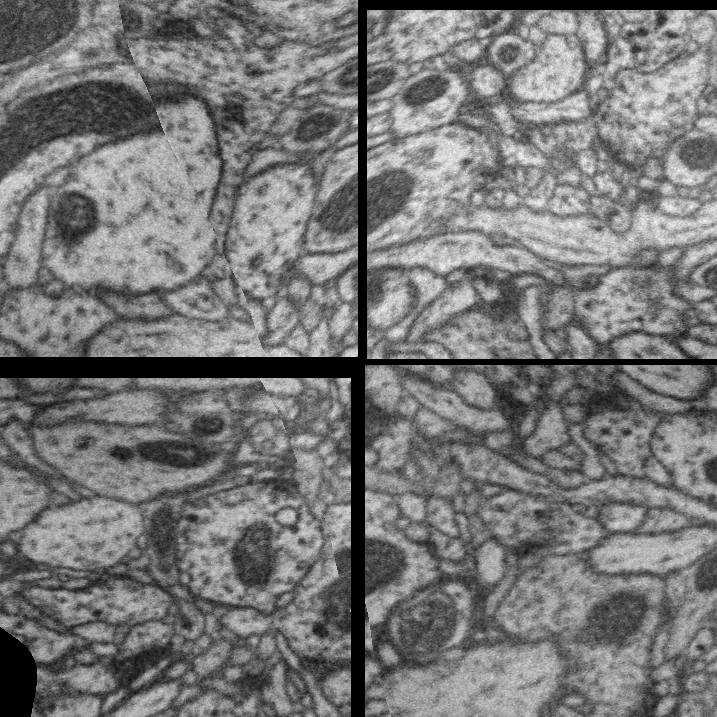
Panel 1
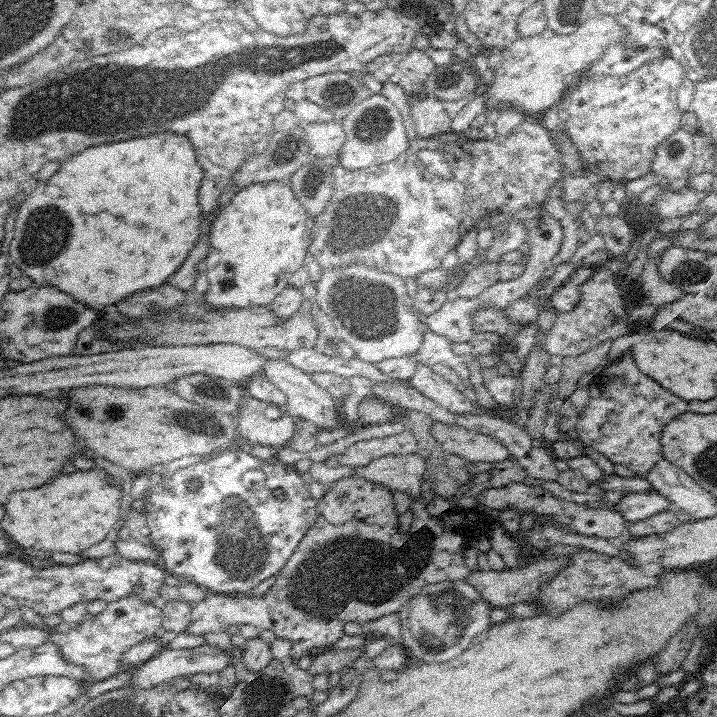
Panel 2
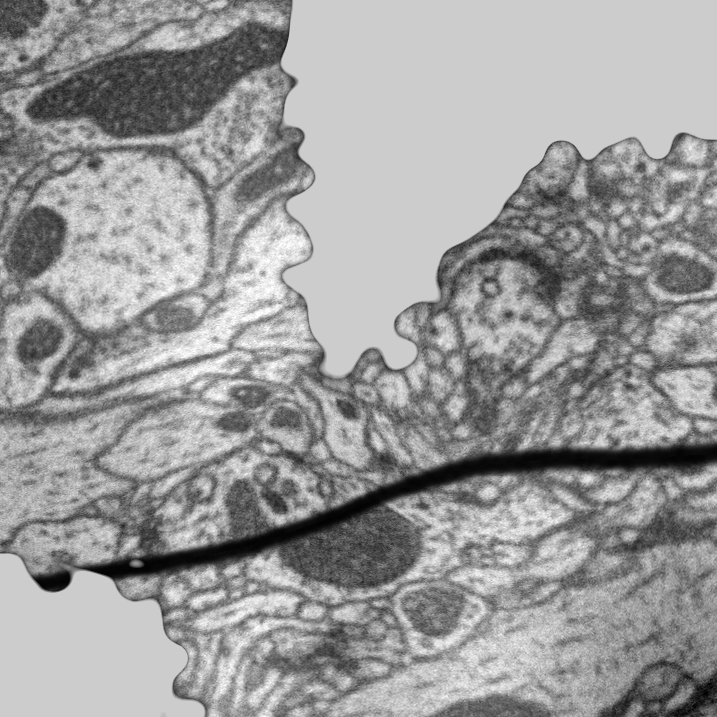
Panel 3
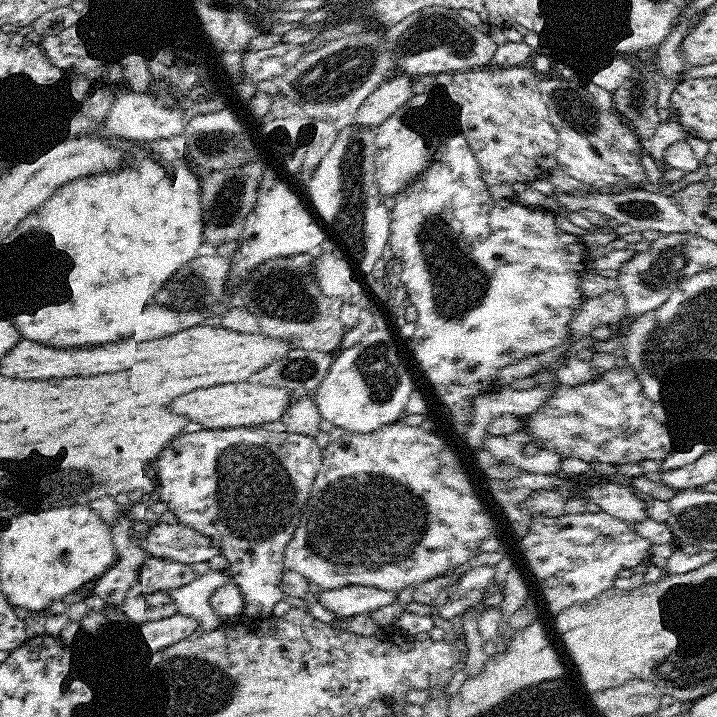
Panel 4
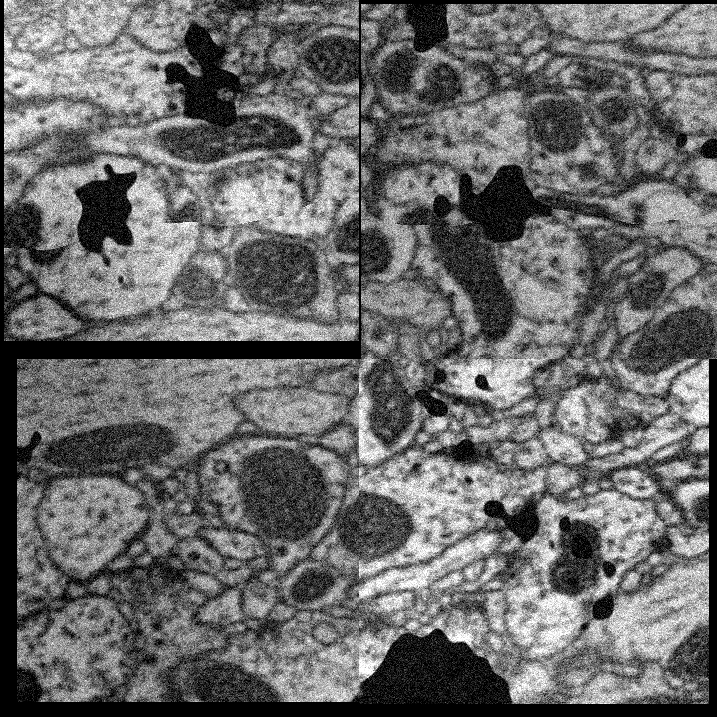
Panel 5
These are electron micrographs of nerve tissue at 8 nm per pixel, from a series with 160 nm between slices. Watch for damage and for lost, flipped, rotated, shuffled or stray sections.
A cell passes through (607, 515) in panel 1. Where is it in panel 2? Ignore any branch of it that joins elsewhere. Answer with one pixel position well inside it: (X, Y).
(634, 508)

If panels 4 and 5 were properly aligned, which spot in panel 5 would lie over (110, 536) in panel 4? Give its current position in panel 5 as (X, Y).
(149, 502)

